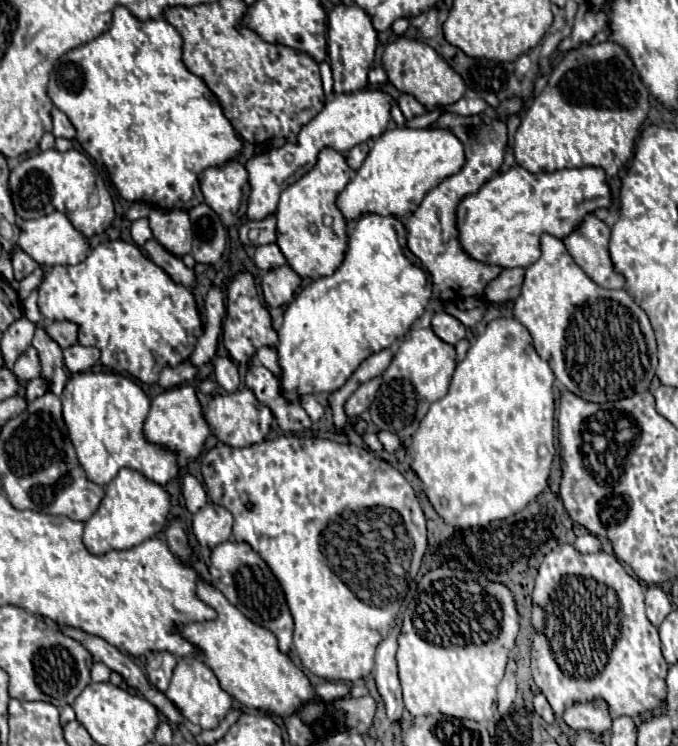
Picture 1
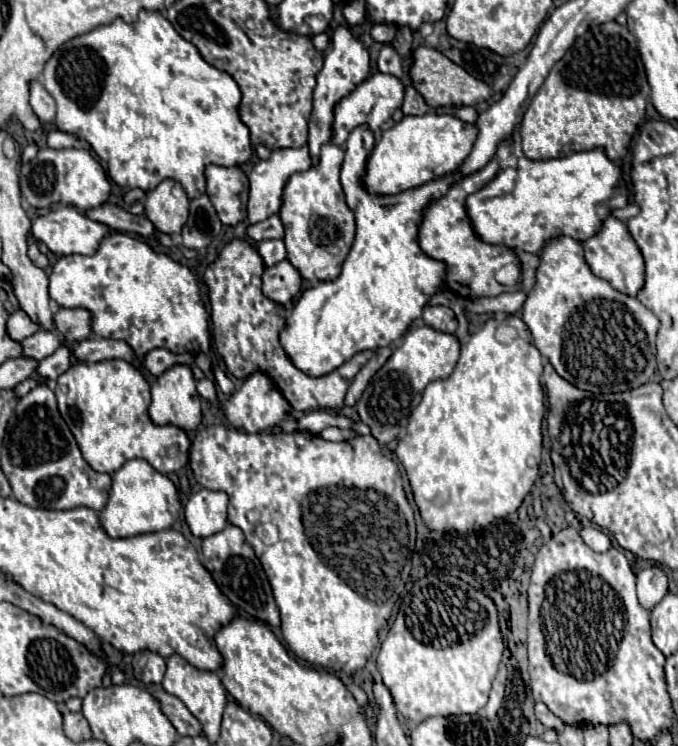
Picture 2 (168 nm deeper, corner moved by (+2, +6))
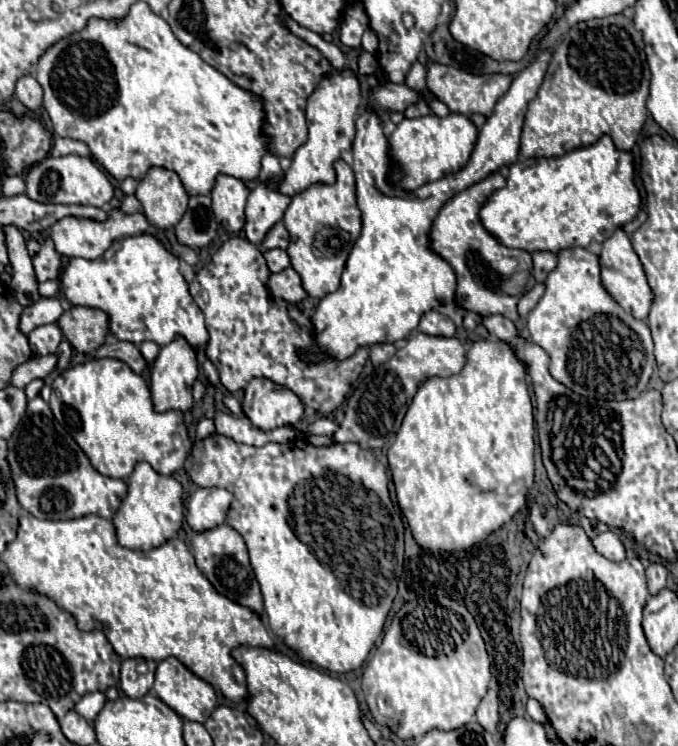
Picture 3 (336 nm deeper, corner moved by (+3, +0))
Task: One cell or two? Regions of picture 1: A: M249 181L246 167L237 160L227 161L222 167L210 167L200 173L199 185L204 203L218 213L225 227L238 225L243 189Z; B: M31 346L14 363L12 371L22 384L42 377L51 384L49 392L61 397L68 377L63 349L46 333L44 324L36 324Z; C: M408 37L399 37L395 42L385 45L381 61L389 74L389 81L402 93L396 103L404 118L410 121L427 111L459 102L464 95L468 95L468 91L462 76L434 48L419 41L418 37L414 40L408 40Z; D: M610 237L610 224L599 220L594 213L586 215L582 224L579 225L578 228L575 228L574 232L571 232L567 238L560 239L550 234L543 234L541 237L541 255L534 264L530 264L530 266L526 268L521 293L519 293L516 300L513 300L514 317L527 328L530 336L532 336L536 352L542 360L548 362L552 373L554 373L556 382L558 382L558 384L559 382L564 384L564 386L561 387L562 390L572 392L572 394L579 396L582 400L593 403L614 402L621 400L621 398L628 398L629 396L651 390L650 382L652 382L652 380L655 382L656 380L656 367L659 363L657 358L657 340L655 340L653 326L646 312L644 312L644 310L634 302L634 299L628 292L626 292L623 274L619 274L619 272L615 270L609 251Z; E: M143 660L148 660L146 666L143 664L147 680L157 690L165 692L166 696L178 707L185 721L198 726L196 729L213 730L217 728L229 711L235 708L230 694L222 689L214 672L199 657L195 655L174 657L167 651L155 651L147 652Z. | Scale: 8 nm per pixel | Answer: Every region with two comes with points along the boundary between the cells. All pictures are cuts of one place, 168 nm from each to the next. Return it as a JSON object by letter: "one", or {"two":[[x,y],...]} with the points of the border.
{"A":"one","B":{"two":[[31,344],[38,355],[41,376]]},"C":{"two":[[402,93],[409,93],[426,111]]},"D":{"two":[[563,239],[562,241],[571,258],[594,281],[606,288],[624,289]]},"E":{"two":[[177,657],[169,683],[165,689],[166,692]]}}

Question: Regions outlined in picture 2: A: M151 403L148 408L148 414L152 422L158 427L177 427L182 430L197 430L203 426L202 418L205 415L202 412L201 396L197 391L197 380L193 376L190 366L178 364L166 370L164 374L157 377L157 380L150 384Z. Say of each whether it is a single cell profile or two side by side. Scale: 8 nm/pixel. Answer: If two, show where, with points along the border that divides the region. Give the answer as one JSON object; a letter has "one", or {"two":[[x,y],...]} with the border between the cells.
{"A":"one"}

